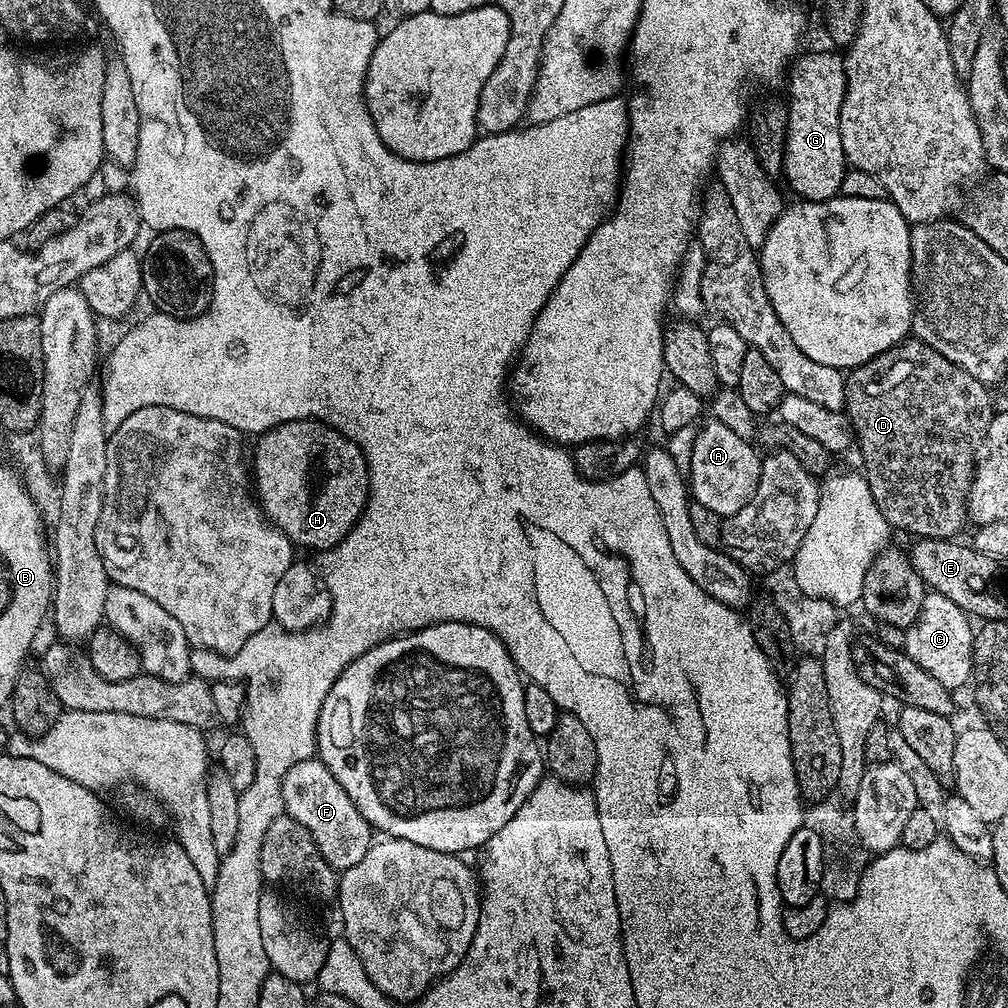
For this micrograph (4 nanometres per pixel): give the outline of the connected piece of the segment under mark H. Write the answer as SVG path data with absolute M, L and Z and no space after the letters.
M295 420L294 422L286 422L285 424L275 424L269 432L259 433L257 444L254 444L254 455L250 460L250 472L254 477L254 495L260 501L260 509L264 511L268 521L271 522L276 529L282 534L286 534L293 545L304 548L316 548L315 550L323 550L333 548L338 542L342 542L342 538L346 538L346 534L358 522L358 518L364 512L364 507L368 501L368 467L366 466L366 458L362 454L360 447L350 438L346 438L337 428L331 428L329 424L324 424L321 420Z

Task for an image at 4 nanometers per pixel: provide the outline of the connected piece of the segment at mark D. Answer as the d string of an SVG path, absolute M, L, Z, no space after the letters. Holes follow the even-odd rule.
M915 338L905 339L904 343L896 345L890 351L878 354L870 362L851 369L847 373L844 385L846 386L844 408L855 439L858 441L858 448L860 444L860 456L864 459L862 475L870 486L870 494L874 494L874 502L878 506L878 510L882 510L882 518L886 518L889 529L896 531L897 528L900 532L909 532L912 538L922 540L951 540L959 537L958 534L963 530L964 523L967 525L970 520L968 492L972 489L972 476L976 472L976 457L984 446L986 430L990 430L990 422L994 415L992 396L988 393L991 392L989 385L978 382L978 378L974 378L958 366L954 366L954 362L950 362L950 358L942 358L942 354L938 354L938 350L926 346L926 342ZM923 444L928 447L928 452L932 456L924 456Z

